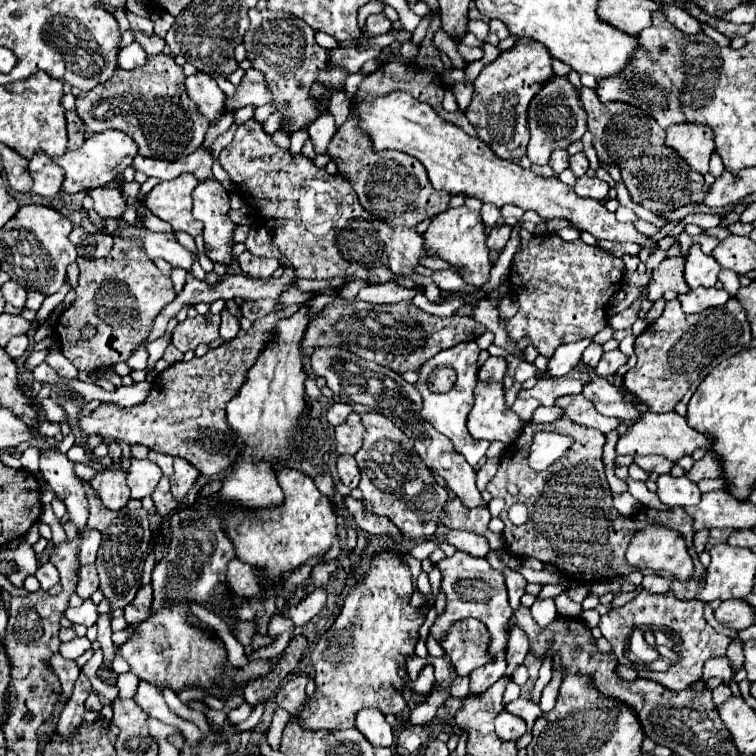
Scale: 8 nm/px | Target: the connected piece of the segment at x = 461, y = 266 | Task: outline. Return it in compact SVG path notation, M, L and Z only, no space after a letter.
M465 205L457 209L447 209L431 219L429 229L425 231L425 251L429 257L437 255L439 259L457 267L465 283L481 287L489 281L491 263L489 263L489 249L485 245L485 225L481 223L479 213L467 209Z

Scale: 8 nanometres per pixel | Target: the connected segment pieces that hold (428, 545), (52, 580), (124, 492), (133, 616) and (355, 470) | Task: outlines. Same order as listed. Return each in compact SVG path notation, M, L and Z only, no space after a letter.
M423 540L418 543L410 552L414 558L422 561L430 557L431 553L438 547L438 544L433 540Z
M43 563L43 565L39 565L35 577L39 579L41 589L45 589L45 591L59 583L59 571L57 571L57 567L51 565L51 563Z
M103 471L91 481L93 491L99 495L103 505L111 511L119 511L127 507L129 501L129 487L125 483L125 473L121 471Z
M145 585L139 589L137 597L129 607L125 607L125 619L127 623L141 623L151 615L151 601L153 601L153 591L151 585Z
M351 455L337 457L337 473L341 483L345 483L349 489L355 489L359 485L359 467L355 463L355 457Z

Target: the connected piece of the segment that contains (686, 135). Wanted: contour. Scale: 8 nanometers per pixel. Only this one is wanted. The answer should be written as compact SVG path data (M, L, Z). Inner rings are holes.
M679 123L667 129L665 143L673 147L695 171L709 171L709 157L715 151L713 131L699 123Z

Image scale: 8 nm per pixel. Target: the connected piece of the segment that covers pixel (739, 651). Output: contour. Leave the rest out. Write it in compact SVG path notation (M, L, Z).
M733 641L731 647L727 649L727 657L729 657L729 661L731 661L733 667L741 669L741 665L743 665L743 643Z

